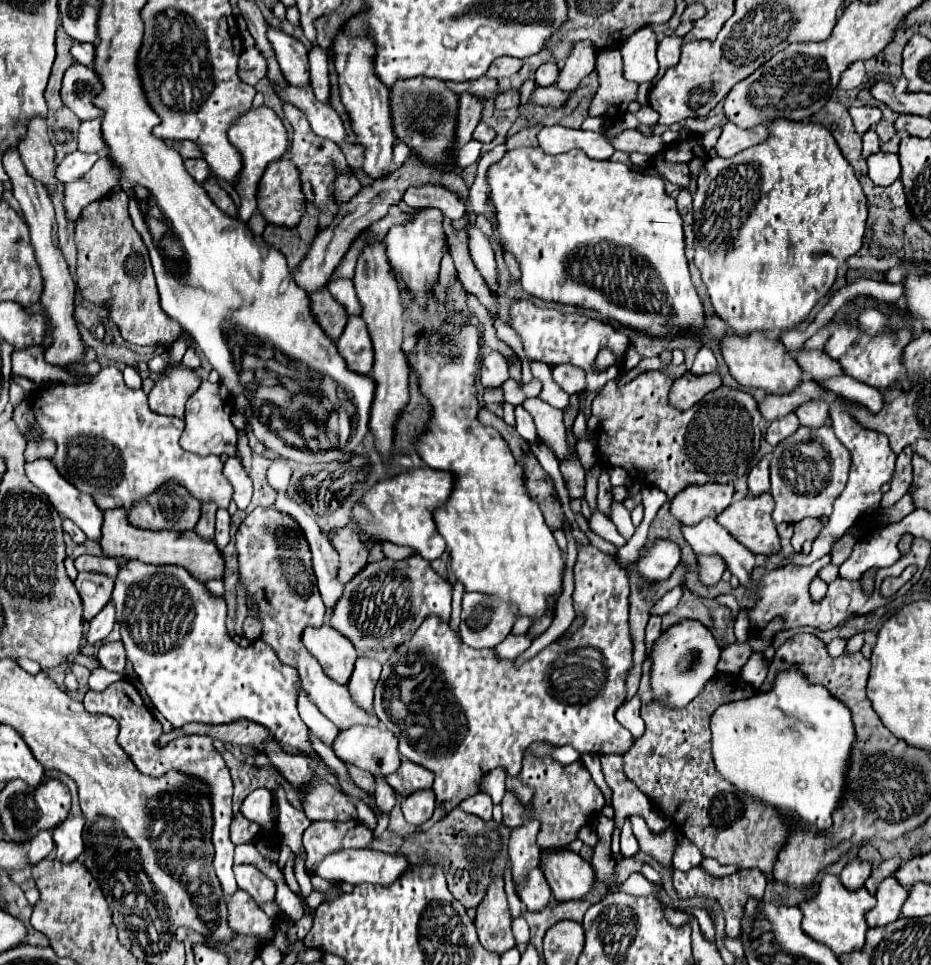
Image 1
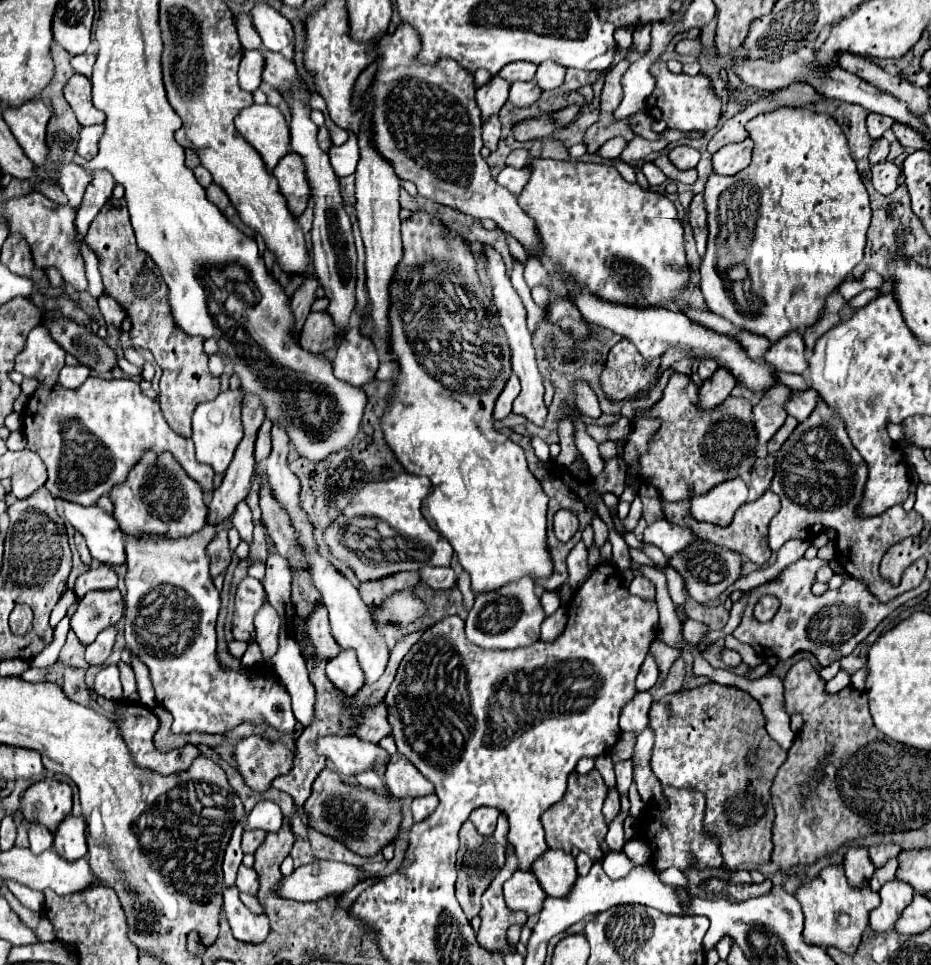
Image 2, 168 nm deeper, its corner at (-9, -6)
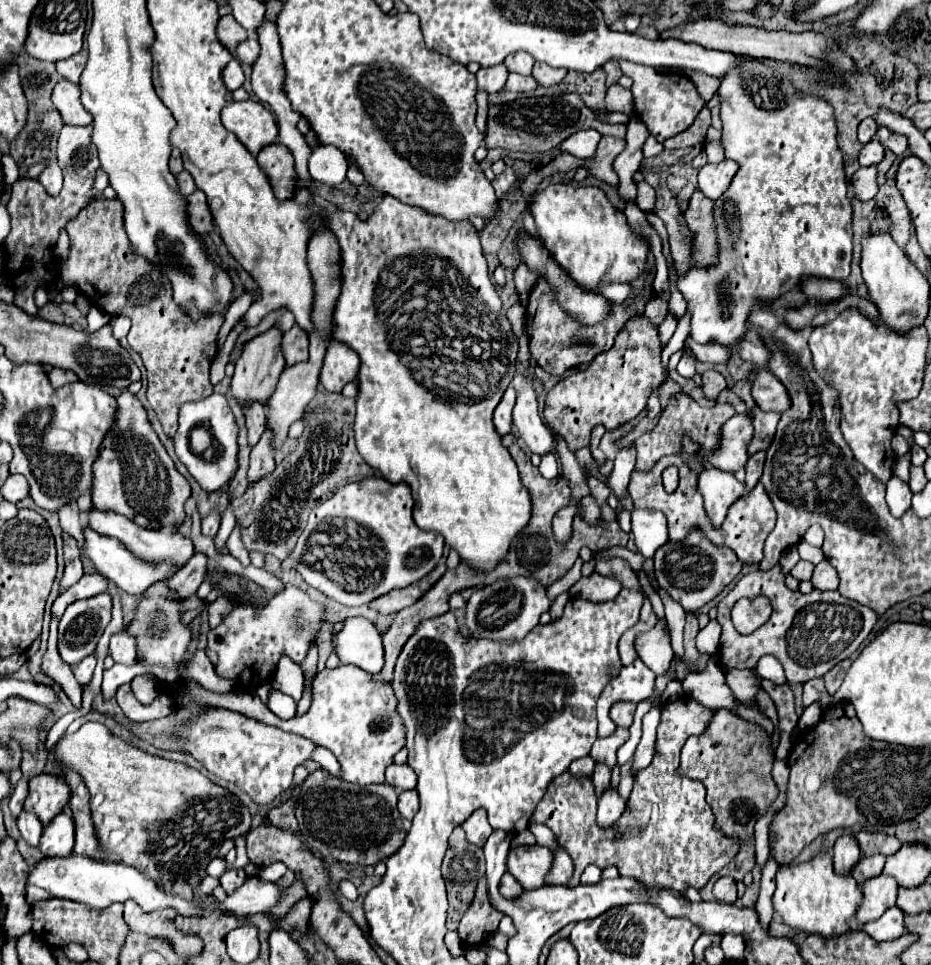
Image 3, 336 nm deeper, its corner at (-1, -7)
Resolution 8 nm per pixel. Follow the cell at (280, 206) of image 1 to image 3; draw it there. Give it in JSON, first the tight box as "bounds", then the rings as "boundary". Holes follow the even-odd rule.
{"bounds":[258,143,296,199],"boundary":[[[282,143],[266,145],[258,155],[258,165],[266,171],[274,195],[278,199],[292,199],[296,191],[296,171],[294,157]]]}

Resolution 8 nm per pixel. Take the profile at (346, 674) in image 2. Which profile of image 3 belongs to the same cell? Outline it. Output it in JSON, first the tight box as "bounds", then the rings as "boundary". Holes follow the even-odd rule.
{"bounds":[179,665,406,785],"boundary":[[[340,665],[338,669],[324,669],[314,679],[314,701],[306,715],[282,721],[276,717],[254,693],[214,693],[200,685],[185,685],[179,708],[187,705],[208,705],[238,711],[250,719],[270,723],[278,729],[302,735],[316,745],[334,753],[340,763],[340,779],[358,785],[384,783],[384,769],[392,763],[394,755],[404,747],[406,727],[396,709],[398,699],[390,683],[380,675],[368,675],[354,665]]]}

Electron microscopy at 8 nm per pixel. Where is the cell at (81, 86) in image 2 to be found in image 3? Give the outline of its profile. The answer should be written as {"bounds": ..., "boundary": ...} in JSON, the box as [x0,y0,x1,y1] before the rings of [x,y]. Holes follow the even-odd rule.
{"bounds":[52,81,92,125],"boundary":[[[60,81],[52,91],[52,101],[68,125],[90,125],[92,115],[80,103],[80,87],[70,81]]]}

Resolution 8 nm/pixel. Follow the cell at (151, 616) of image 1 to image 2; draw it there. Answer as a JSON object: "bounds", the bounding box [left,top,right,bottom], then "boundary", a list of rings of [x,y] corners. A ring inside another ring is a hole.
{"bounds":[124,526,296,736],"boundary":[[[204,526],[200,532],[188,538],[130,538],[126,544],[126,614],[124,614],[124,636],[128,650],[148,666],[150,680],[156,692],[156,702],[164,706],[172,716],[172,732],[178,736],[186,736],[194,730],[208,734],[222,734],[232,730],[244,722],[248,724],[266,724],[280,734],[296,732],[296,718],[290,708],[290,694],[280,678],[268,668],[252,668],[252,674],[246,668],[226,668],[218,658],[218,640],[216,640],[216,618],[220,610],[220,592],[214,586],[210,576],[210,560],[206,556],[206,546],[214,538],[214,528]],[[154,586],[170,586],[168,594],[160,610],[144,608],[142,612],[142,596],[148,596]]]}

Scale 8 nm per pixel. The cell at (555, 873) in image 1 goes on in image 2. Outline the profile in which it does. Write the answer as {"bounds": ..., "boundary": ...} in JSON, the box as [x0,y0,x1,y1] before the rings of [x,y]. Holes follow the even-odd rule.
{"bounds":[532,850,578,898],"boundary":[[[548,850],[532,864],[532,872],[540,880],[544,892],[556,898],[568,896],[578,878],[576,860],[562,850]]]}

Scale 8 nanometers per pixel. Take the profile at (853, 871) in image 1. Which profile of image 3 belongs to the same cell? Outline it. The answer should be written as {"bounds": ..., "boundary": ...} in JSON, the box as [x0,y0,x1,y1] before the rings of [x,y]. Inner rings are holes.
{"bounds":[834,835,860,873],"boundary":[[[842,835],[834,843],[834,871],[836,873],[850,873],[850,869],[858,863],[860,847],[852,835]]]}

